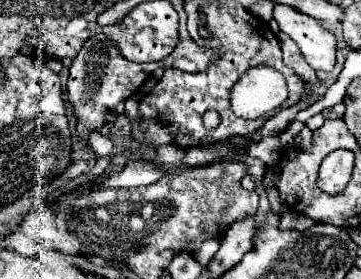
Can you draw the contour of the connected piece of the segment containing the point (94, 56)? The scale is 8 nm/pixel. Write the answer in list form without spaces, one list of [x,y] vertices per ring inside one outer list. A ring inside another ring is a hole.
[[[93,35],[83,43],[69,69],[71,75],[67,83],[67,93],[77,117],[77,133],[85,145],[89,145],[89,135],[103,127],[105,117],[113,109],[113,105],[119,105],[129,95],[133,95],[137,87],[141,87],[145,79],[155,71],[155,65],[157,63],[133,63],[125,59],[117,45],[105,35]]]

